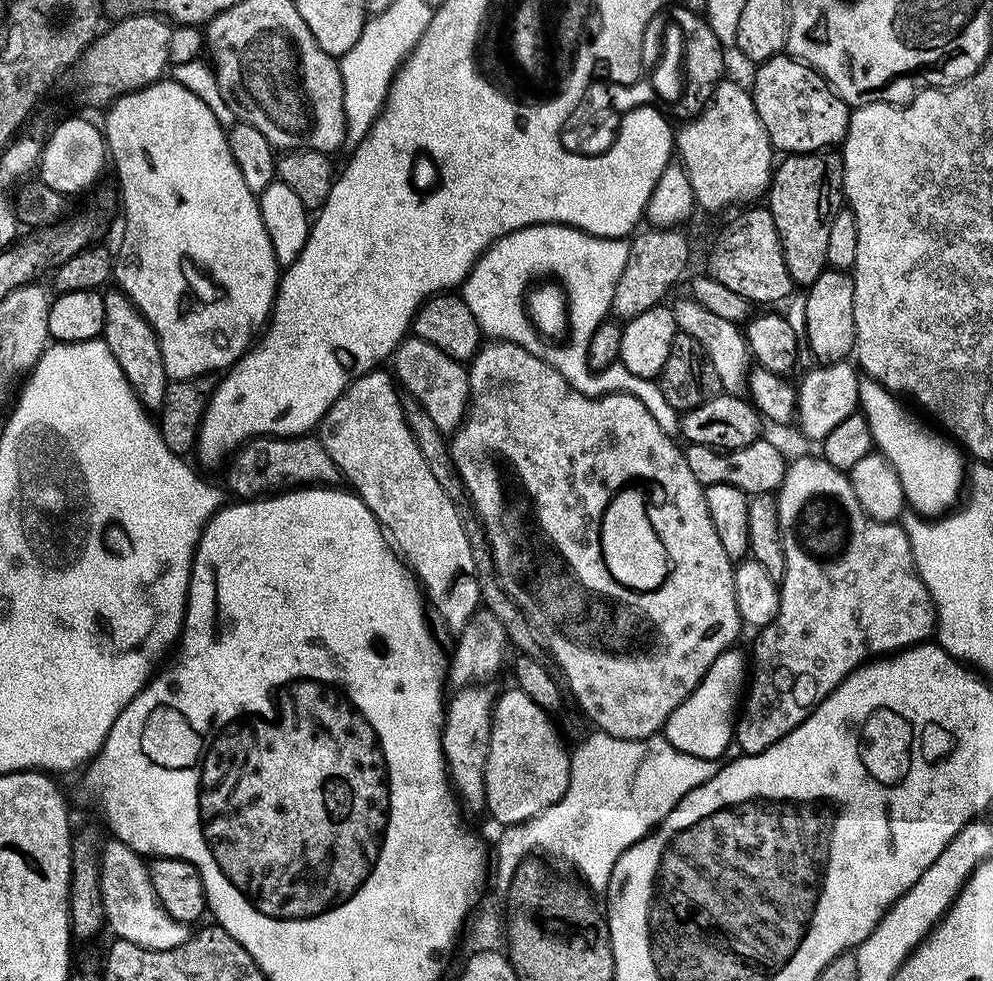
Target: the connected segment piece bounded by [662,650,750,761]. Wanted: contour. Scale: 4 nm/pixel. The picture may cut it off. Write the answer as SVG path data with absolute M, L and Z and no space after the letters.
M729 650L714 658L700 685L673 710L664 724L663 739L670 746L674 746L677 752L690 754L694 760L719 761L728 744L730 748L733 743L734 725L738 719L738 701L745 695L746 677L750 672L745 653L743 656L736 651Z

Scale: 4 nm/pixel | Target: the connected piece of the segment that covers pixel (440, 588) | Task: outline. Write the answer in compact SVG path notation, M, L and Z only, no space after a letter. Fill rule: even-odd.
M373 370L354 380L320 421L318 435L322 446L326 446L326 454L334 458L334 466L338 466L343 479L352 483L349 484L351 491L371 510L400 553L400 559L411 568L431 611L433 608L437 618L452 634L456 634L482 604L474 544L468 541L468 532L460 521L457 501L449 496L438 478L430 474L430 466L426 466L426 458L422 458L422 450L418 450L418 442L414 434L410 434L410 426L404 417L401 389L397 381L385 372Z

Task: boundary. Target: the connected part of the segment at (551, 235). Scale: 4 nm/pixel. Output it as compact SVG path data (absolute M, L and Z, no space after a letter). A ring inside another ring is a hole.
M531 224L528 228L519 228L510 234L506 234L502 238L498 238L479 256L476 260L476 265L470 270L470 274L465 278L462 285L462 295L466 306L470 306L470 314L474 314L474 318L478 322L481 333L485 337L495 338L497 340L505 340L506 342L514 342L518 346L522 346L526 350L530 350L530 354L534 354L538 358L542 358L550 366L554 366L554 370L558 370L568 383L573 386L583 385L584 372L588 368L588 351L590 350L590 338L594 334L594 330L598 330L598 326L602 321L609 319L612 310L612 299L614 298L614 286L618 286L618 278L622 278L622 270L626 270L626 258L628 257L629 241L621 238L615 240L614 238L602 238L600 236L591 236L589 232L581 232L579 228L570 228L566 224ZM537 278L551 278L553 281L559 283L564 290L564 295L568 297L568 326L570 329L570 337L572 336L572 344L560 344L564 342L546 342L545 337L541 336L536 331L536 327L532 324L532 320L528 316L526 304L526 293L529 291L530 285Z

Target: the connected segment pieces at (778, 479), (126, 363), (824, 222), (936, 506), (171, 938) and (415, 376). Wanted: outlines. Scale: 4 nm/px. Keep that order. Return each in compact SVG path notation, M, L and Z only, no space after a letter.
M757 438L753 444L731 450L688 444L683 449L686 466L690 466L690 474L694 474L694 478L698 478L698 482L705 486L709 484L734 486L738 490L747 492L749 497L767 492L775 493L780 483L784 481L786 459L784 460L783 454L770 441L764 439Z
M111 290L103 295L106 306L106 318L103 319L101 337L108 352L113 354L117 367L130 384L133 395L142 408L150 412L158 412L165 398L165 390L170 383L162 360L161 348L157 342L156 332L148 324L148 320L133 306L128 296L119 290Z
M839 151L797 152L783 157L775 165L772 182L766 189L766 207L774 218L790 270L793 285L814 283L828 268L826 246L830 243L830 222L841 211L844 200L844 158Z
M861 379L859 411L863 412L864 417L870 422L873 445L878 449L880 455L887 458L890 466L894 466L894 470L898 474L898 482L902 482L907 507L913 512L919 512L925 518L939 518L957 507L958 501L965 491L966 464L964 468L964 460L966 461L966 456L947 435L941 434L935 427L927 428L915 416L917 413L908 412L907 407L909 408L909 405L901 397L889 392L878 381Z
M112 838L105 843L100 870L100 893L106 928L113 932L113 937L150 950L174 950L188 940L189 925L175 920L156 897L145 857L121 840Z
M409 335L392 353L391 364L393 368L391 371L402 385L403 391L424 407L424 412L430 414L434 426L438 426L441 432L451 434L464 423L470 403L470 393L468 370L461 361L442 354L438 346Z

